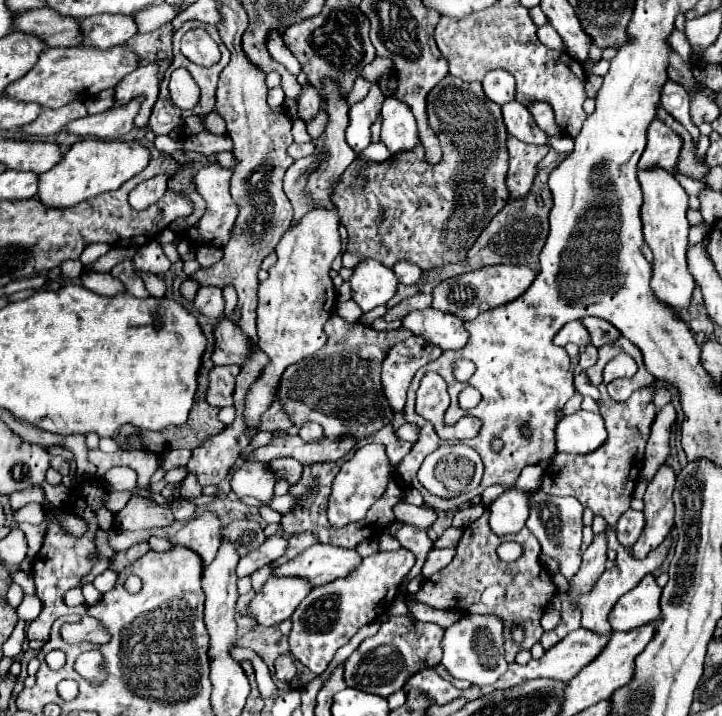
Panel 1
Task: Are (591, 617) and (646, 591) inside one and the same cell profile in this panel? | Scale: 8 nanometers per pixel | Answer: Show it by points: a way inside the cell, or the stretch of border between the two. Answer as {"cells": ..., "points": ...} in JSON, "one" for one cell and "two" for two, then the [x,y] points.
{"cells":"two","points":[[613,632],[609,622],[609,614],[612,612],[612,609],[626,593],[635,589],[646,575],[653,574]]}

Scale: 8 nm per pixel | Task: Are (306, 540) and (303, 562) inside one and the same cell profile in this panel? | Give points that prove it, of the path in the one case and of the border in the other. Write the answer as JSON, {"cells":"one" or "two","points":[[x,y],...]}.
{"cells":"two","points":[[274,570],[278,565],[292,561],[298,553],[302,553],[304,549],[315,545],[317,542]]}

